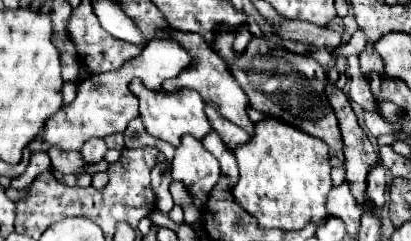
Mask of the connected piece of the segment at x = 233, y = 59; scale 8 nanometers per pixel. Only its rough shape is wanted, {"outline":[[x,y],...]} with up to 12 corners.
{"outline":[[235,32],[211,48],[249,104],[329,144],[345,168],[341,130],[317,60]]}

